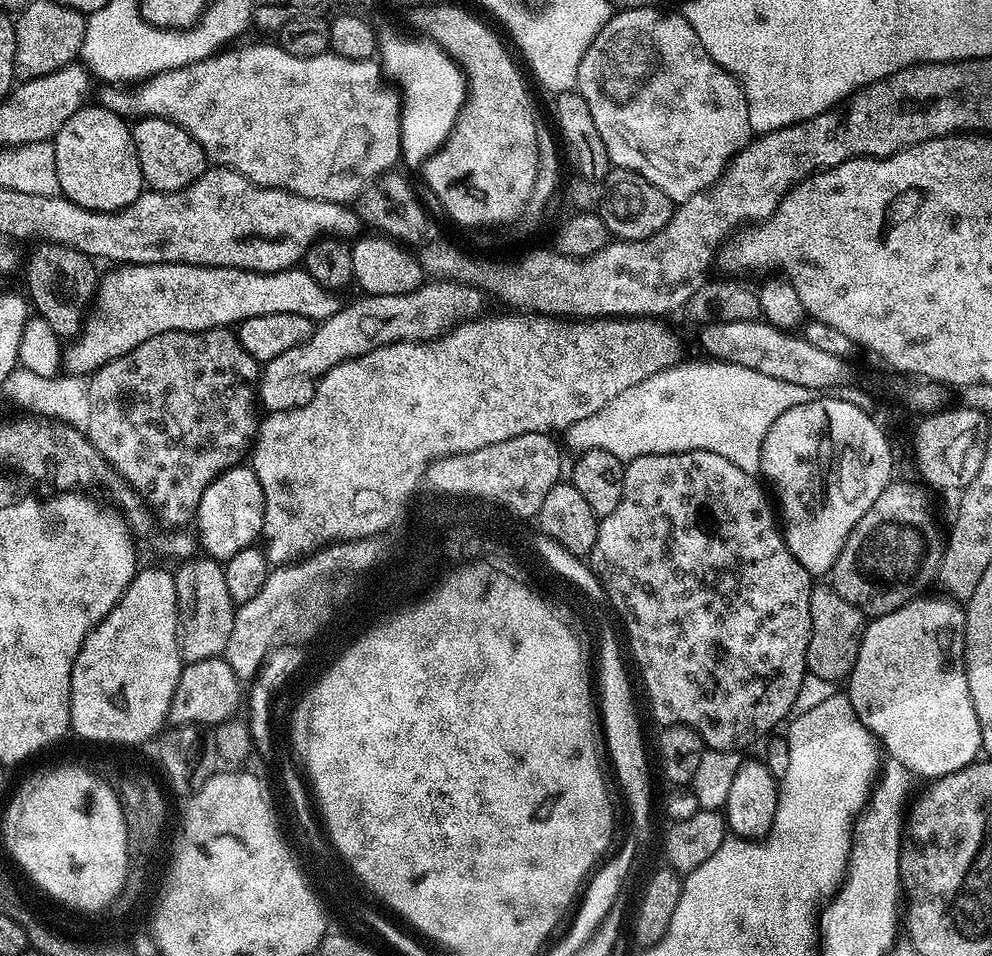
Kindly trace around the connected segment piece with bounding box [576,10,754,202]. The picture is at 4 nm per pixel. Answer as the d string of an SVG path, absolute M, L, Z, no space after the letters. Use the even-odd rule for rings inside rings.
M670 10L660 11L660 28L658 28L658 52L606 52L608 56L608 66L600 66L602 60L594 54L594 50L587 49L578 66L578 78L576 79L576 88L582 98L586 98L586 106L590 106L590 114L594 117L594 126L598 126L598 134L602 134L602 146L606 146L609 165L625 172L637 172L646 182L658 186L662 194L666 194L673 202L683 202L699 192L707 192L727 170L732 159L736 157L742 149L747 146L748 141L753 139L754 133L750 126L750 110L744 97L742 86L736 81L736 77L731 76L725 68L718 66L710 54L706 54L706 46L698 42L698 34L686 22L686 18L679 11L670 12Z

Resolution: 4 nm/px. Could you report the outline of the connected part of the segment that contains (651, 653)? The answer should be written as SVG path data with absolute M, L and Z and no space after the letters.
M710 450L646 454L629 460L624 469L622 502L614 506L609 516L600 520L598 538L590 557L590 567L604 587L609 602L621 617L625 616L622 628L624 626L628 631L628 644L632 647L632 656L636 659L637 666L640 667L640 676L648 691L648 704L652 707L653 718L660 726L685 724L702 737L708 748L727 752L744 750L747 744L754 743L759 736L767 737L776 730L771 728L778 727L780 723L783 725L789 719L788 711L795 706L796 699L800 696L800 687L808 672L808 639L812 625L810 594L814 587L814 577L805 570L802 562L798 562L798 558L794 558L794 554L790 554L773 501L765 485L756 479L753 473L738 470L734 462L729 462L722 458L722 454L714 454Z

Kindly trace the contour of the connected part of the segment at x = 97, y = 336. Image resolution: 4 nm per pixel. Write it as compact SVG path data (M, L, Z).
M126 264L113 267L113 272L103 273L99 281L94 307L91 309L89 320L83 335L75 341L72 349L68 348L66 352L66 368L69 373L74 375L88 376L98 371L103 364L108 364L114 358L134 350L134 346L142 346L146 338L154 338L154 334L166 334L167 332L201 332L211 328L226 328L239 325L240 321L246 318L258 318L258 314L302 314L302 318L310 318L314 322L328 320L340 311L342 301L339 300L337 293L326 285L318 283L311 274L304 271L303 267L281 268L279 272L253 272L246 268L203 268L197 264Z

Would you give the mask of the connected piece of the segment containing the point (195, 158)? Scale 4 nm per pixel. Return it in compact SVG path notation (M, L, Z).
M145 116L131 125L132 141L138 154L145 185L153 192L180 192L210 167L202 146L182 126L162 116Z

